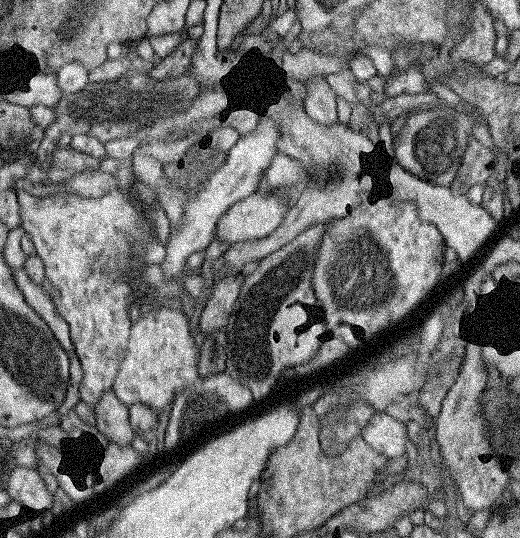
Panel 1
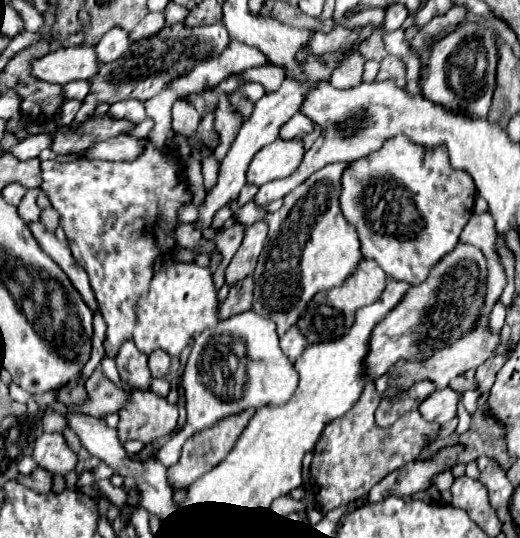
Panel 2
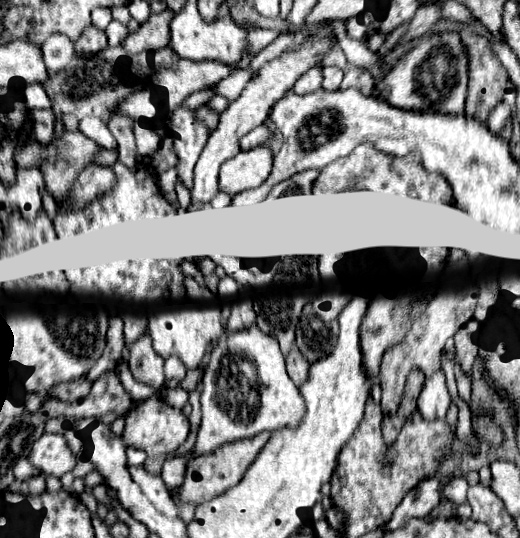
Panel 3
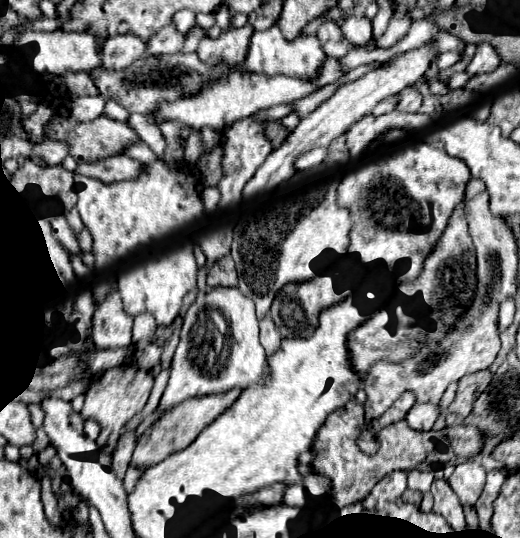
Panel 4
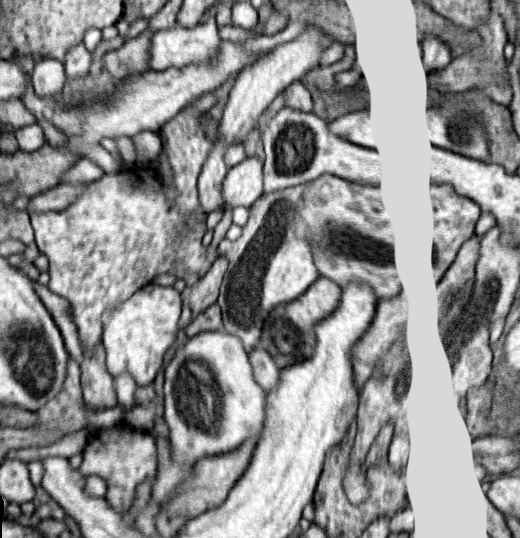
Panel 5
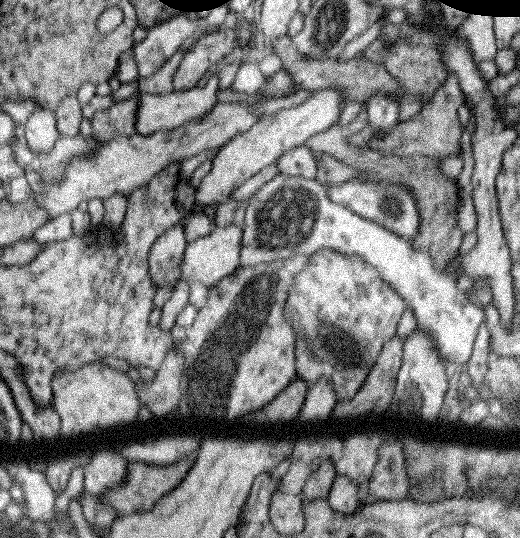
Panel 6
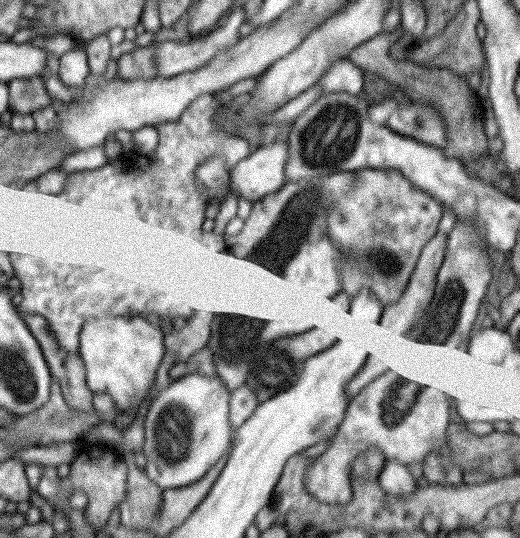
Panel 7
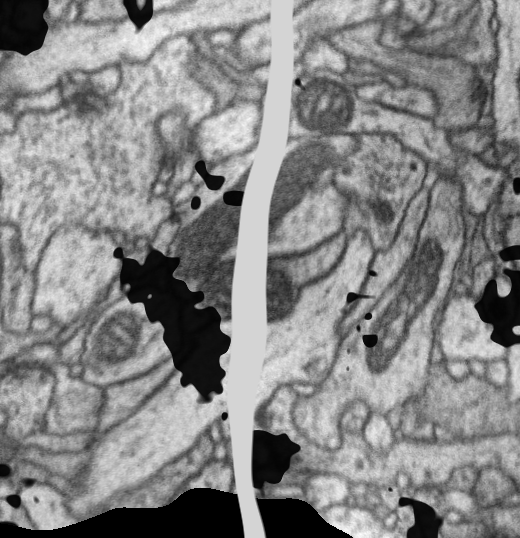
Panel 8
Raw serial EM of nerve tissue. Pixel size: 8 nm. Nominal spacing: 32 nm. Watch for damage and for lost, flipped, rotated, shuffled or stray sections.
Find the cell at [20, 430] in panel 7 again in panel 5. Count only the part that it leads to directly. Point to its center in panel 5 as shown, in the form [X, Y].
[67, 407]

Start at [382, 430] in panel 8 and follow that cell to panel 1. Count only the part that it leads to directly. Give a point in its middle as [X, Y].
[385, 434]

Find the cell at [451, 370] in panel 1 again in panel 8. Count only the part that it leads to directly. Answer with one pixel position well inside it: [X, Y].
[415, 425]

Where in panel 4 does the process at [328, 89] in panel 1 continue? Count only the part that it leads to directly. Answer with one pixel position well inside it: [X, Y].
[388, 105]

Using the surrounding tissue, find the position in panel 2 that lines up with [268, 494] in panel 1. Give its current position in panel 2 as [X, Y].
[319, 465]

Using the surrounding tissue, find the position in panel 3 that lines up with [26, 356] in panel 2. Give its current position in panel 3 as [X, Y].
[35, 353]

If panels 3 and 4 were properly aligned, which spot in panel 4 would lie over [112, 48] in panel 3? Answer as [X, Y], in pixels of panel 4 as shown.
[189, 50]

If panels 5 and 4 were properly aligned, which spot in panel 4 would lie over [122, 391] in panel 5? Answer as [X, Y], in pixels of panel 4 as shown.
[138, 329]

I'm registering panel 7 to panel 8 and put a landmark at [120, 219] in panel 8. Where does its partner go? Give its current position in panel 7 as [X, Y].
[152, 303]

